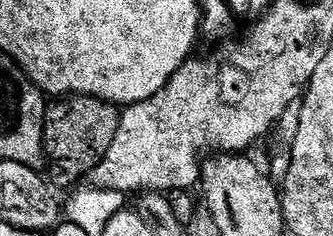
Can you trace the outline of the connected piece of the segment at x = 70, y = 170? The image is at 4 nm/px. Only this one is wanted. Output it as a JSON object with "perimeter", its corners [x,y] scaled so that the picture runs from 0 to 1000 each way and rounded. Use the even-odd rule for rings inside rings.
{"perimeter":[[[219,398],[150,428],[135,470],[129,610],[156,784],[171,792],[192,771],[231,771],[252,737],[255,750],[276,742],[279,716],[321,661],[321,627],[333,627],[333,593],[345,593],[360,521],[363,466],[303,415]]]}

